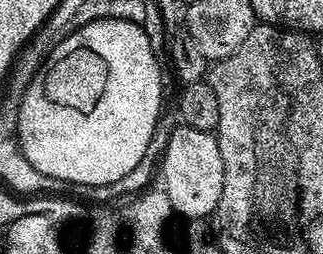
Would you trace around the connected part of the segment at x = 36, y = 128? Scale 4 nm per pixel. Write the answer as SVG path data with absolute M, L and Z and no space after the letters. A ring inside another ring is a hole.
M100 19L91 21L75 33L71 33L59 45L55 45L48 57L45 58L41 68L35 73L31 85L27 85L21 108L17 114L17 140L23 149L23 155L39 173L47 173L47 177L59 177L65 183L78 183L79 185L111 185L111 181L119 181L139 165L143 153L147 153L147 145L151 145L154 135L158 134L157 118L161 115L161 67L157 64L157 55L153 52L153 43L149 40L146 28L139 23L132 23L126 19Z

